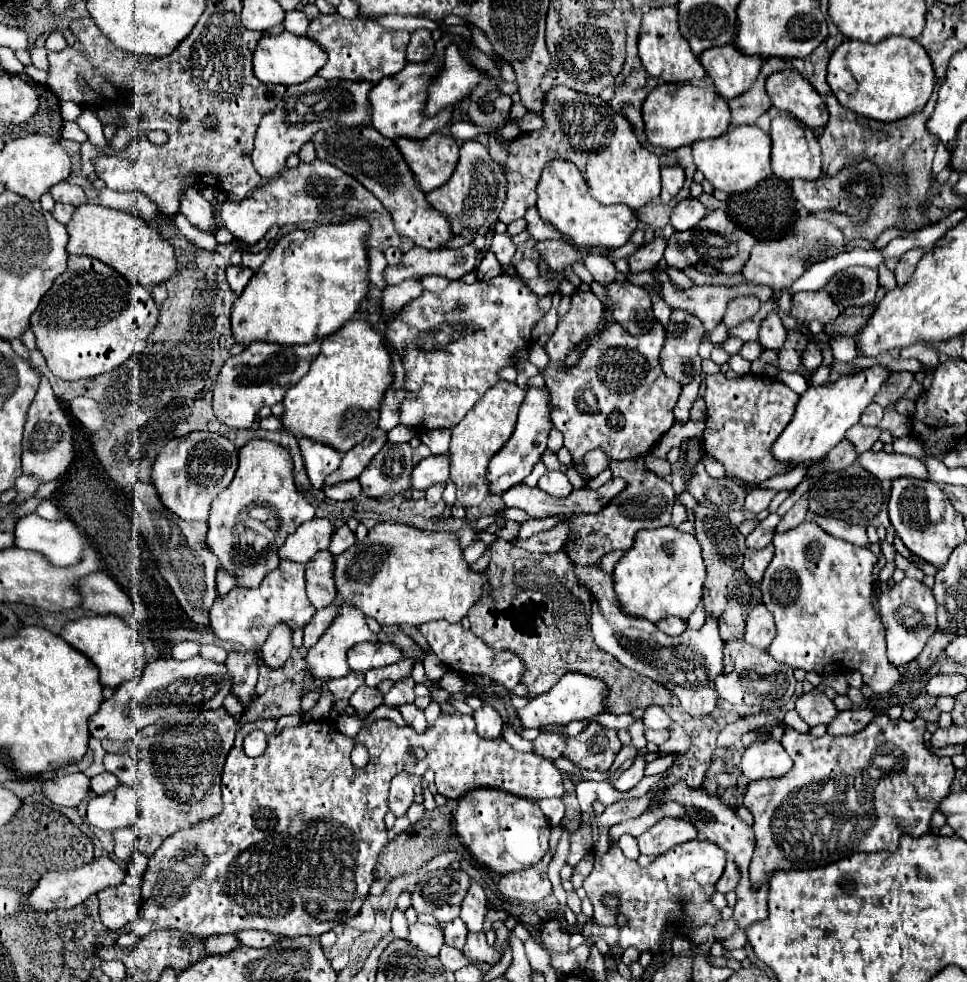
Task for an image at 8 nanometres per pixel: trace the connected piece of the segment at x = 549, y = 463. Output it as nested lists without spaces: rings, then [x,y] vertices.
[[[546,450],[546,452],[544,452],[542,462],[546,464],[546,468],[548,468],[548,470],[562,470],[562,472],[566,472],[566,470],[568,470],[568,468],[558,460],[558,456],[556,456],[552,450]]]

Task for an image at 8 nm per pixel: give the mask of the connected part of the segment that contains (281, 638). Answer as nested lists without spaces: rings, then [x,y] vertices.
[[[278,624],[262,646],[262,658],[268,668],[280,668],[292,652],[292,630]]]

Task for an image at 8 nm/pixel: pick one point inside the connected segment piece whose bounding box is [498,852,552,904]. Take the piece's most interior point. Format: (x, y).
(532, 885)

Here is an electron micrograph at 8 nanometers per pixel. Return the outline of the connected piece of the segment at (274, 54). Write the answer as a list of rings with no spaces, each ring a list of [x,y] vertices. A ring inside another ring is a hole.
[[[284,30],[278,36],[264,34],[264,38],[258,42],[254,52],[254,74],[260,82],[266,82],[266,84],[292,86],[316,76],[318,70],[326,64],[326,60],[328,60],[326,52],[314,40],[306,36],[294,36]]]

